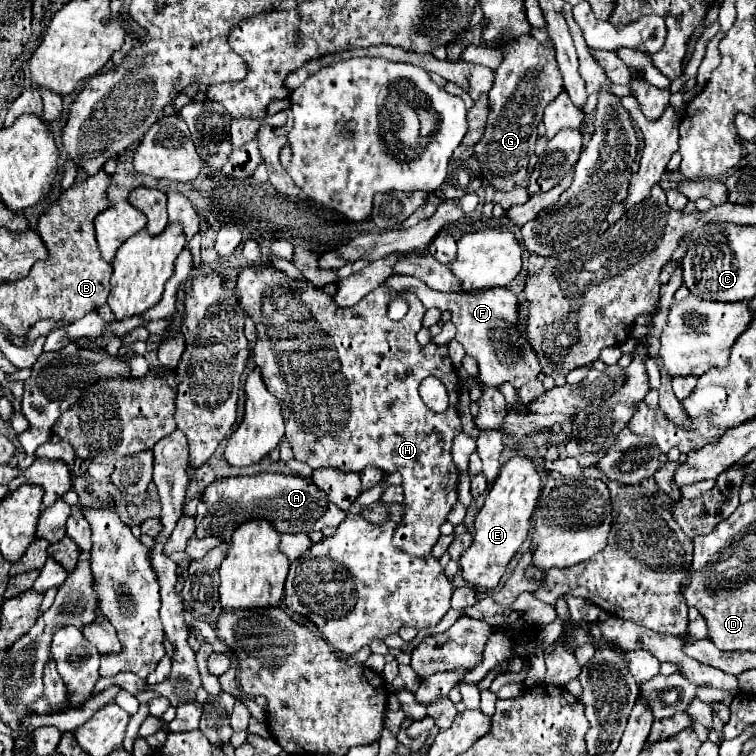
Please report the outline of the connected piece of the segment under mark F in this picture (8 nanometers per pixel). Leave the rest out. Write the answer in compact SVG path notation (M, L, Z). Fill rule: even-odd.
M393 274L385 280L385 286L395 290L405 290L415 294L425 308L439 308L449 310L451 320L457 328L455 340L463 344L467 356L477 360L479 366L479 380L485 386L497 386L501 382L511 382L515 388L523 386L529 380L535 380L541 372L537 356L527 346L527 342L517 334L517 296L507 288L489 288L483 292L439 292L427 288L427 284L419 282L415 276L401 276Z

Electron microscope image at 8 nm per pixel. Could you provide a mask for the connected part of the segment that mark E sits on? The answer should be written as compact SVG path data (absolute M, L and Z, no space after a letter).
M509 458L491 486L481 512L475 518L473 544L463 552L459 566L463 578L477 588L497 588L509 560L525 542L531 528L531 514L541 492L541 476L531 458Z

